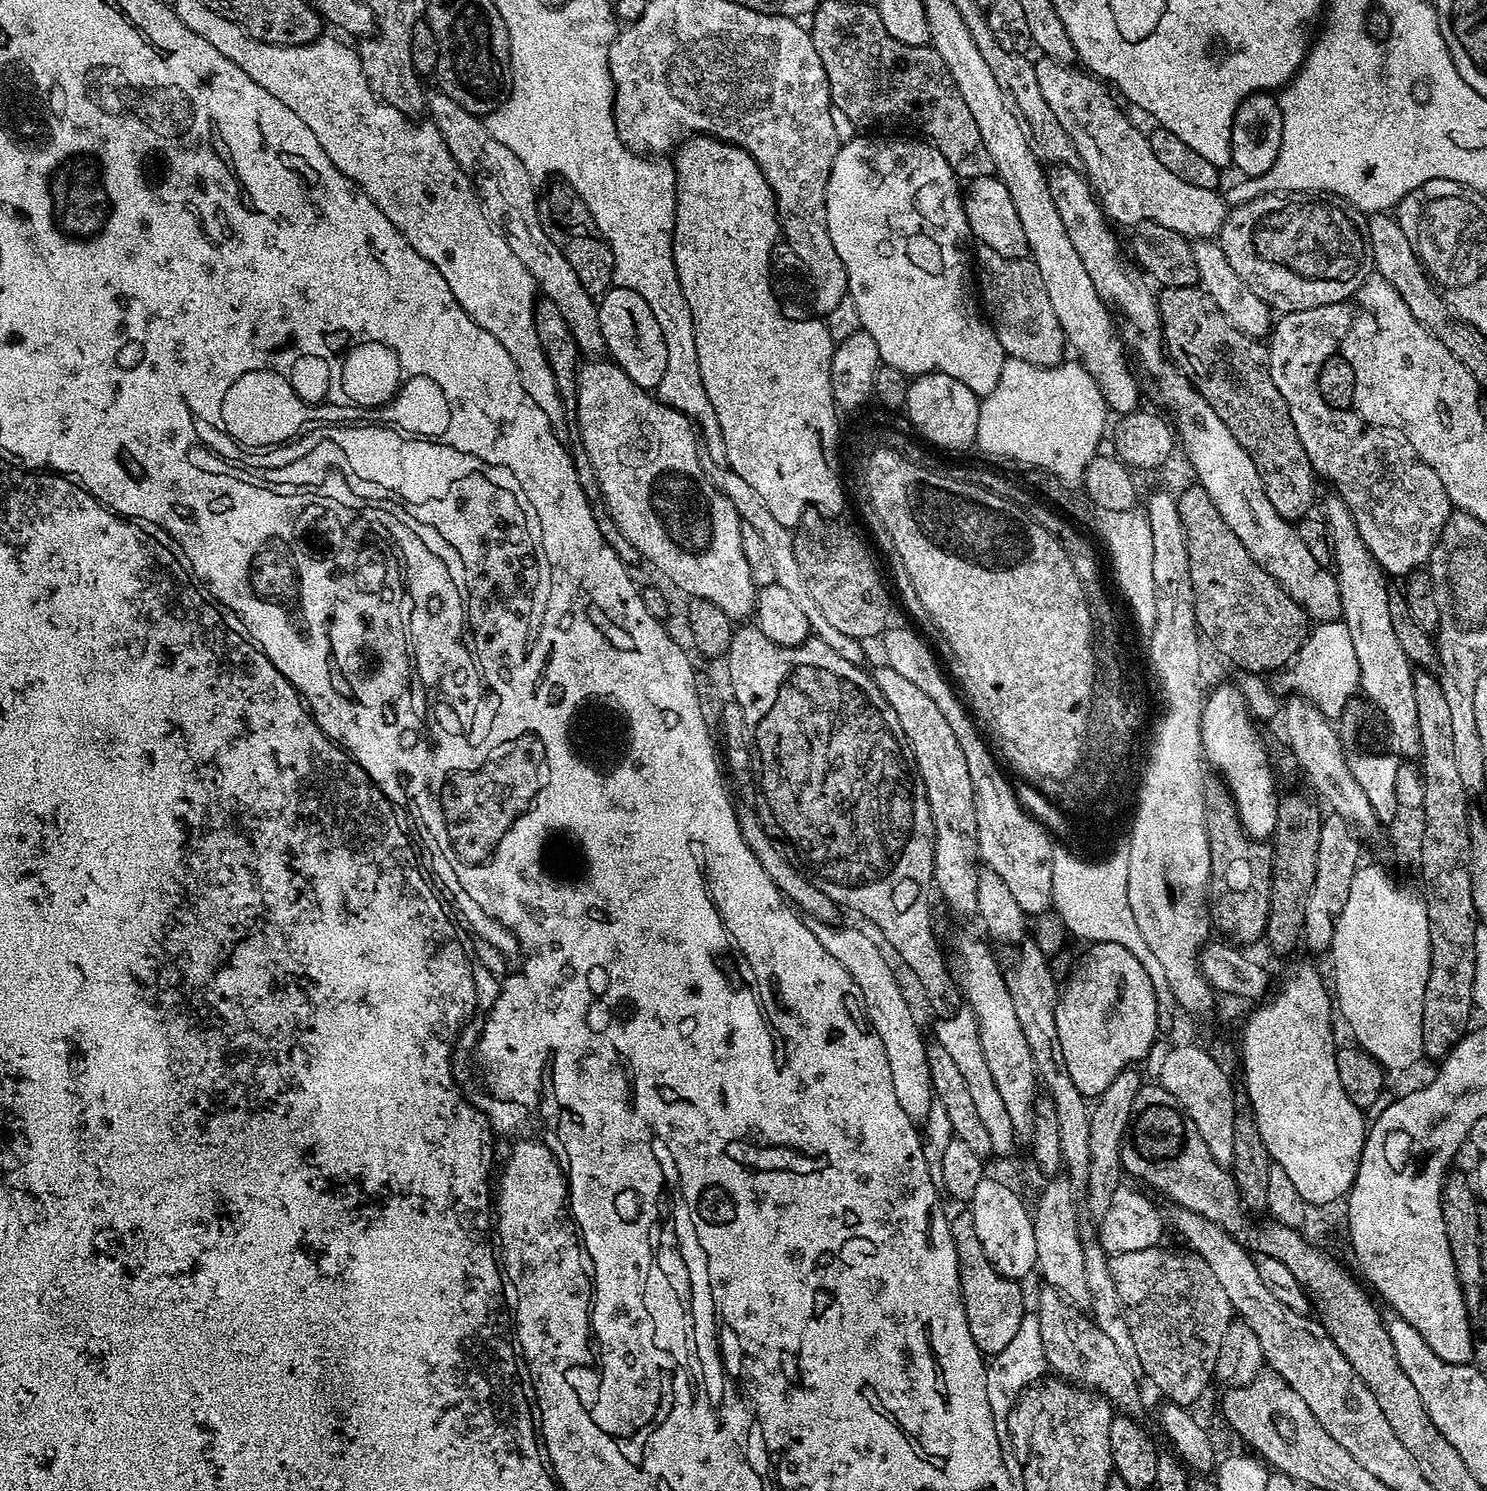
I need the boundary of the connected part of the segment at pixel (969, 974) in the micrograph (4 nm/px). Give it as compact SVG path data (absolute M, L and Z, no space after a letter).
M964 932L961 936L953 938L952 948L956 951L954 979L963 1003L971 1008L976 1016L982 1054L986 1054L986 1066L990 1066L994 1086L998 1088L998 1095L1002 1098L1007 1113L1010 1114L1010 1126L1013 1127L1017 1137L1028 1138L1036 1129L1034 1119L1038 1095L1036 1067L1030 1048L1026 1046L1026 1034L1022 1034L1022 1022L1018 1022L1018 1013L1014 1010L1014 998L1010 998L1010 990L1006 990L1001 961L997 953L996 956L992 953L993 945L983 935L980 936Z

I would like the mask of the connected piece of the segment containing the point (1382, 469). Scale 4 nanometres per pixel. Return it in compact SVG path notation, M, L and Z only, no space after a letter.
M1347 303L1327 304L1314 306L1310 310L1283 313L1275 321L1266 344L1270 378L1274 378L1274 386L1278 386L1278 394L1282 394L1286 410L1290 410L1290 422L1294 422L1294 430L1298 430L1298 438L1302 438L1302 446L1313 471L1321 479L1328 478L1335 486L1335 493L1346 502L1358 532L1376 564L1387 575L1394 574L1402 578L1427 563L1445 522L1451 516L1452 503L1438 474L1420 460L1420 456L1408 445L1408 439L1402 433L1367 424L1354 410L1332 409L1323 401L1318 388L1319 372L1327 359L1339 353L1340 343L1343 342L1348 327L1352 325L1354 312L1348 307Z

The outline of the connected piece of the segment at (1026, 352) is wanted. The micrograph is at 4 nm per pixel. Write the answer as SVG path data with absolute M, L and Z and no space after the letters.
M983 246L977 249L974 252L974 268L975 271L976 268L980 271L980 292L984 295L985 304L983 307L1005 353L1011 359L1030 362L1039 368L1055 368L1065 359L1066 341L1062 326L1054 315L1054 306L1050 306L1042 274L1038 274L1038 266L1030 258L1002 258L998 250Z

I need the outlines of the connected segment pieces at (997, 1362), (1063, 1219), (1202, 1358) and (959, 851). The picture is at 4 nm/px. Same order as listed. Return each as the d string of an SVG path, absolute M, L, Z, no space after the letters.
M1034 1312L1025 1313L1014 1338L1010 1338L1006 1350L991 1357L987 1365L986 1398L990 1398L990 1414L994 1414L994 1430L998 1434L998 1446L1002 1450L1002 1458L1006 1462L1006 1470L1013 1474L1019 1473L1022 1468L1022 1456L1016 1453L1012 1445L1012 1432L1008 1429L1008 1415L1013 1415L1017 1407L1020 1394L1032 1387L1045 1375L1048 1363L1046 1354L1042 1350L1042 1326L1040 1317Z
M1052 1178L1045 1184L1048 1185L1041 1190L1032 1212L1034 1246L1038 1249L1036 1266L1039 1275L1044 1275L1043 1283L1047 1287L1058 1289L1069 1304L1084 1310L1090 1302L1090 1290L1086 1290L1086 1265L1082 1259L1084 1241L1080 1238L1080 1224L1076 1222L1078 1196L1067 1179Z
M1164 1247L1115 1254L1109 1259L1108 1265L1114 1286L1118 1286L1118 1298L1124 1307L1124 1317L1134 1340L1139 1371L1144 1371L1152 1379L1153 1386L1168 1395L1167 1399L1171 1403L1192 1406L1207 1390L1208 1383L1214 1380L1222 1334L1226 1334L1226 1330L1232 1325L1234 1313L1230 1298L1226 1298L1218 1278L1214 1278L1214 1270L1206 1266L1201 1256L1188 1250L1171 1252Z
M881 666L871 669L873 682L882 690L886 702L898 714L898 722L904 731L911 759L918 773L922 791L930 802L930 814L934 818L934 877L938 892L948 899L948 904L960 916L972 916L978 898L978 845L976 843L976 799L970 782L970 770L966 770L966 754L950 730L950 722L938 710L938 702L928 697L914 682L909 682L898 670Z

